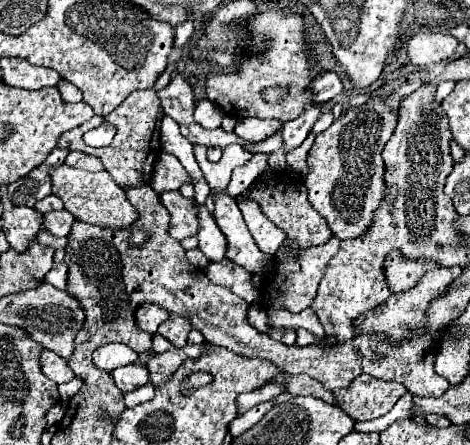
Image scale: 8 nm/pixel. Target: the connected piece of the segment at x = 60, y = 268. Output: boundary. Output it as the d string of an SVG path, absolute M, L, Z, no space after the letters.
M58 249L54 253L54 267L46 275L46 281L50 285L56 285L58 289L64 289L66 287L66 263L64 263L64 251L62 249Z

